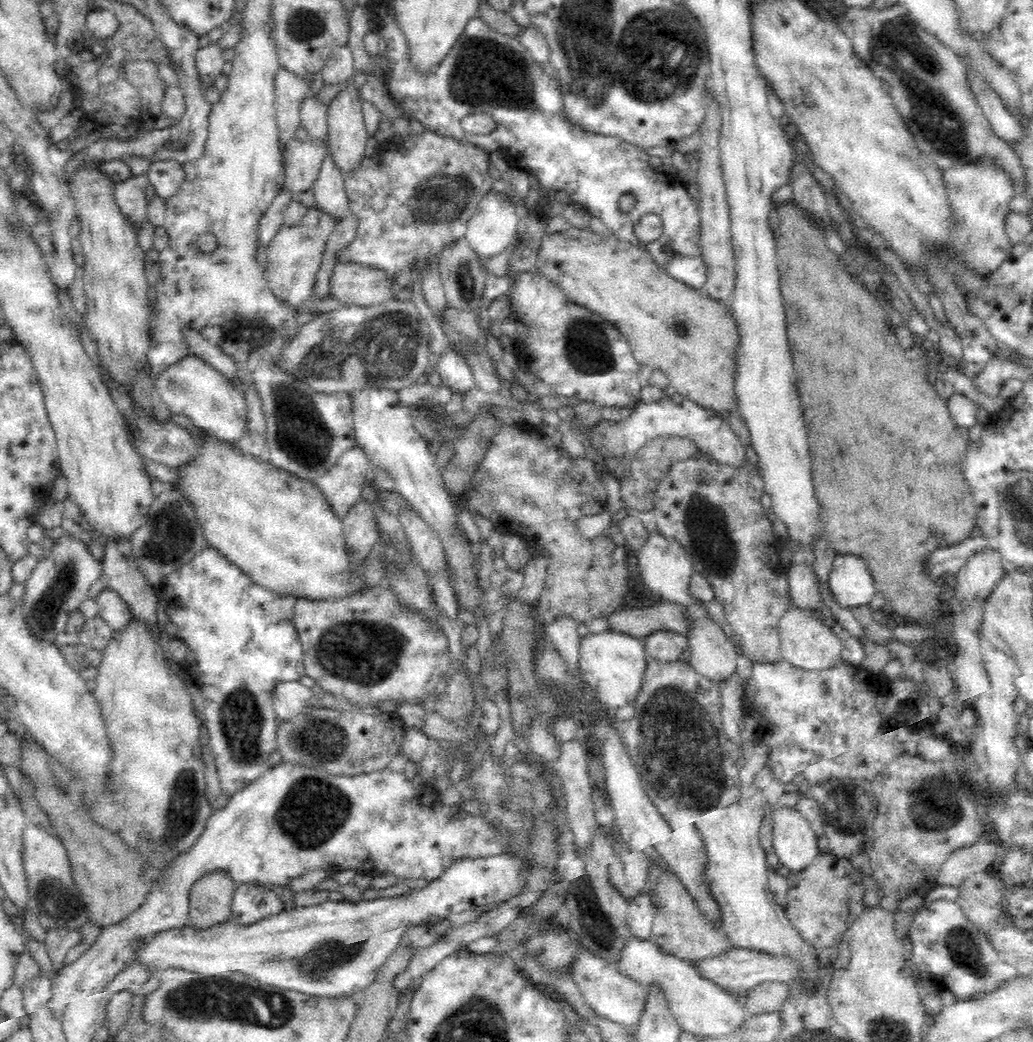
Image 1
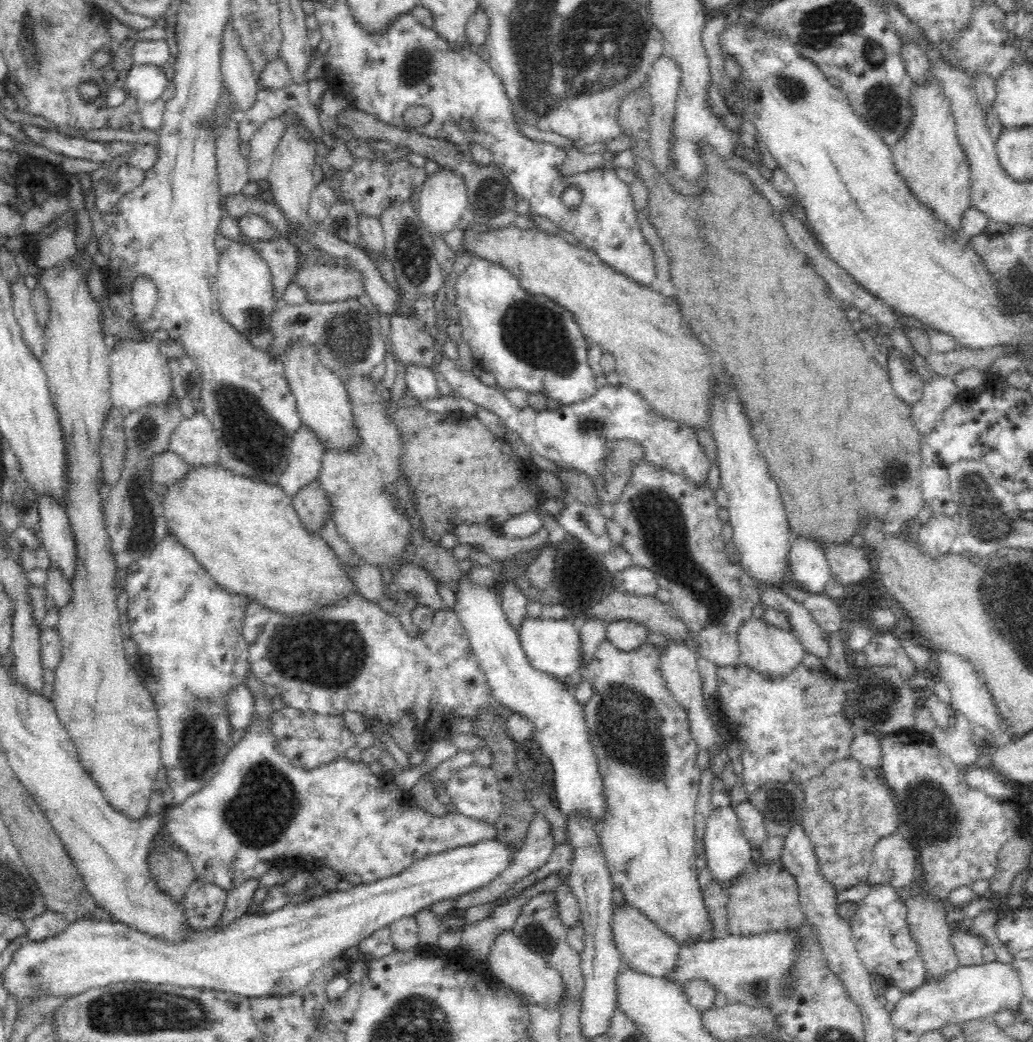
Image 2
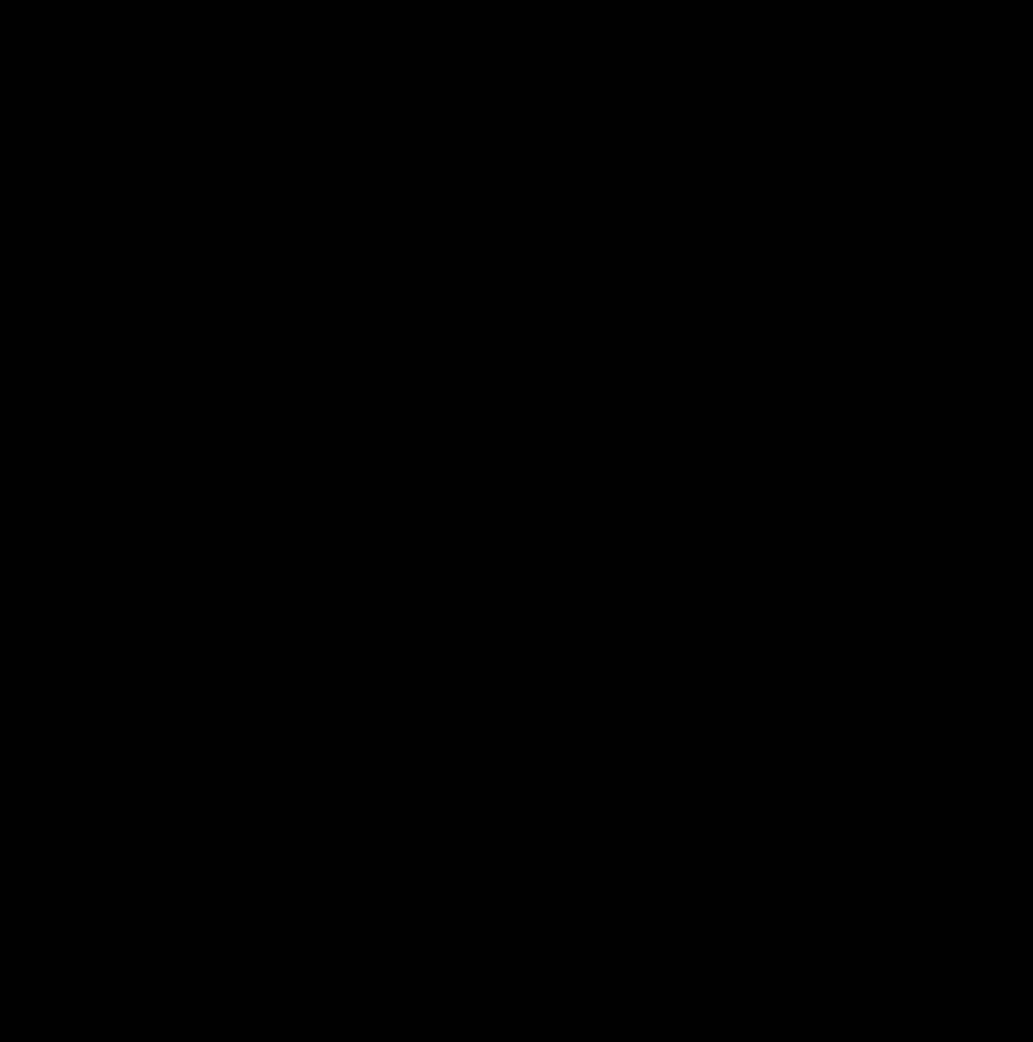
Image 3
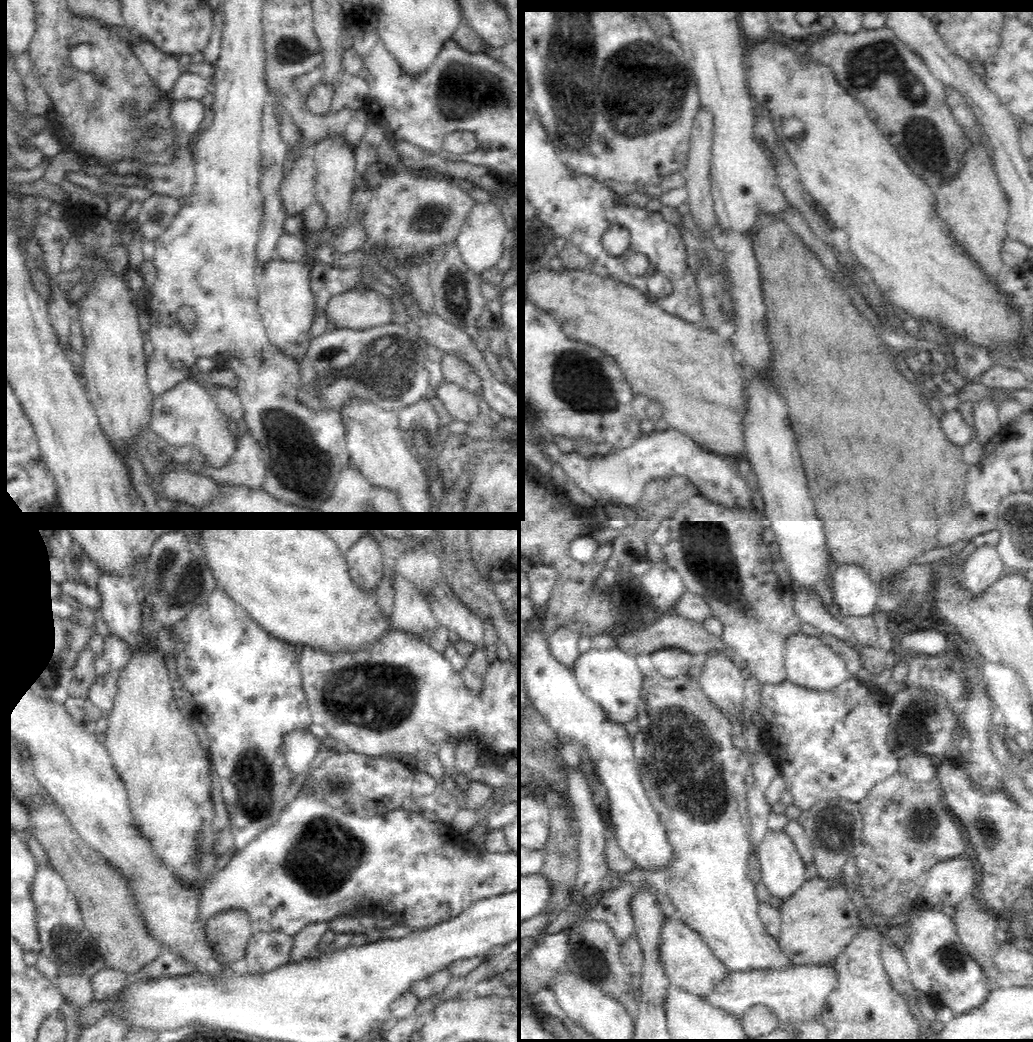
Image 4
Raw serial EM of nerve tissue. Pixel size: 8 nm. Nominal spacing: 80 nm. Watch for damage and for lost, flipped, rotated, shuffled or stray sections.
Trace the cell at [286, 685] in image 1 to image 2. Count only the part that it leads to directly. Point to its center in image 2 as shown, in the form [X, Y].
[241, 705]

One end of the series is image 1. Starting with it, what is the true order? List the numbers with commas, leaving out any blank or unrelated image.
1, 4, 2

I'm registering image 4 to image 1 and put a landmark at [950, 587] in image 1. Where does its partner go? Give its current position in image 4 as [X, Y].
[951, 594]

